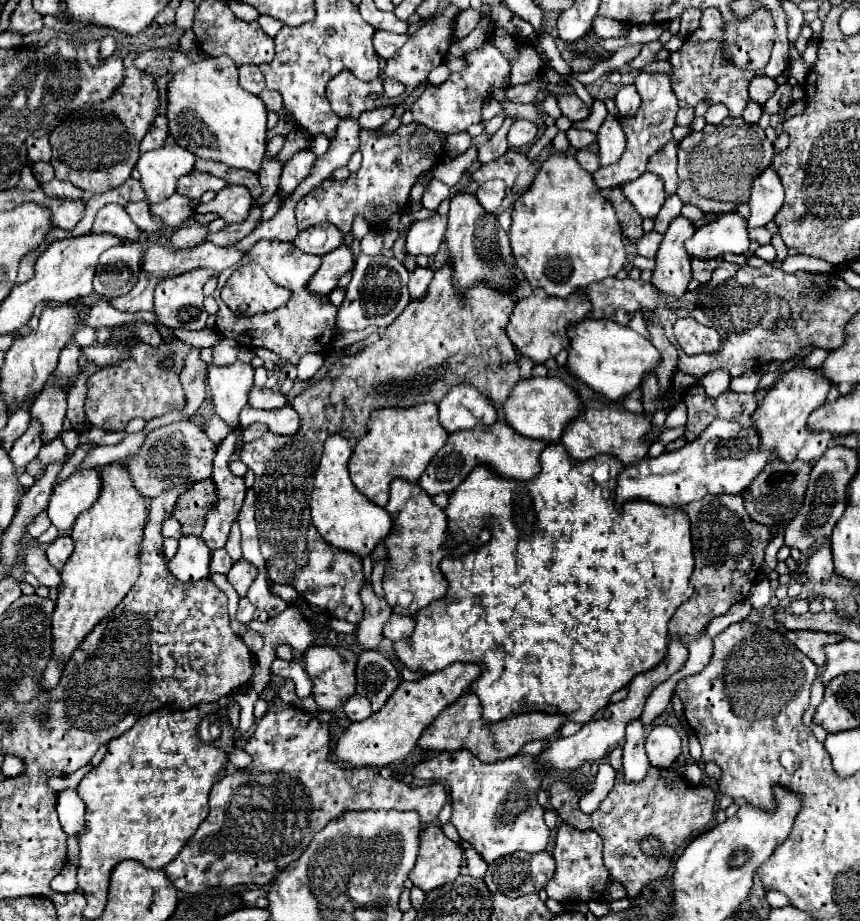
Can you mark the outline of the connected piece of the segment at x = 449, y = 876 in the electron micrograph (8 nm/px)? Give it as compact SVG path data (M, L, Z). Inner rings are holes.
M430 824L420 832L418 858L408 878L420 890L430 892L436 886L456 880L456 876L460 874L462 858L462 848L446 838L438 824Z

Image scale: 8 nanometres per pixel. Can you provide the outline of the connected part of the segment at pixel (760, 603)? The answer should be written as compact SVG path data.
M760 574L758 580L756 580L756 584L754 584L752 590L750 590L748 600L750 600L750 604L752 604L754 608L764 608L764 606L768 606L770 596L772 596L772 588L770 588L770 584L768 584L768 578L766 578L764 574Z

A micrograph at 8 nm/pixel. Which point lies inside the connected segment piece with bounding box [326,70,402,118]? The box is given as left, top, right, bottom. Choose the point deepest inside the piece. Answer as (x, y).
(348, 96)

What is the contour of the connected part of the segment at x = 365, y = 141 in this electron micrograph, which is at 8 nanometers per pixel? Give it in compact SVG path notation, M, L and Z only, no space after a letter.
M418 122L400 124L398 130L386 134L382 128L360 130L360 152L364 154L362 168L350 174L346 180L326 180L316 192L306 194L296 204L296 222L298 230L328 222L334 224L340 232L350 232L352 220L356 214L368 218L372 228L382 228L392 214L404 212L408 208L410 190L416 180L436 166L438 154L428 152L428 144L446 144L446 134L428 130Z

